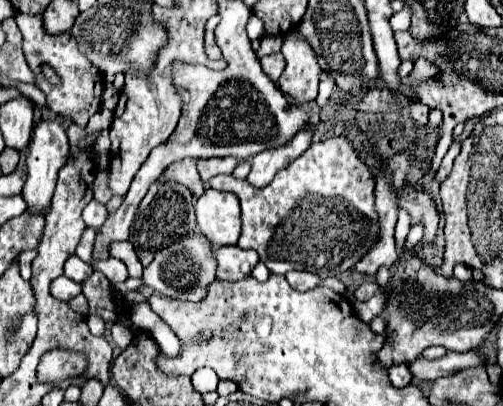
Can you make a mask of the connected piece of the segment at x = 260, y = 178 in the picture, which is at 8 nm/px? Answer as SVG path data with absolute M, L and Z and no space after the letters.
M307 127L307 129L301 129L289 143L285 143L277 149L267 149L267 151L257 153L251 173L247 175L249 183L255 187L267 185L279 169L287 167L293 159L297 159L301 153L305 153L309 149L311 139L313 139L313 129Z

